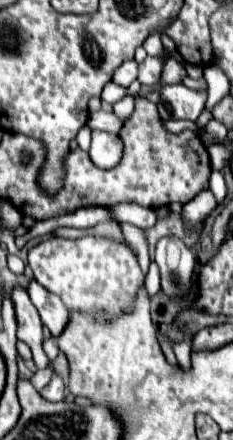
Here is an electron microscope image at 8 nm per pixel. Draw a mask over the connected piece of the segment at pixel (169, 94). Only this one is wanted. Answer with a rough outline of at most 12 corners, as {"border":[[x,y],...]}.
{"border":[[185,84],[161,88],[163,120],[197,120],[207,94]]}

